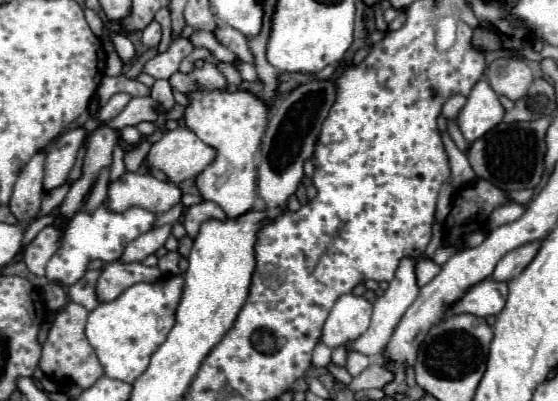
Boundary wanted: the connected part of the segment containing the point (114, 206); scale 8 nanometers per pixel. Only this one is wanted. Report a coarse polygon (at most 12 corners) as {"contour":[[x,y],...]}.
{"contour":[[124,173],[108,185],[114,213],[142,207],[160,215],[180,203],[174,183]]}

